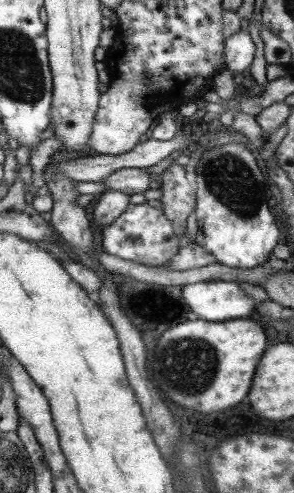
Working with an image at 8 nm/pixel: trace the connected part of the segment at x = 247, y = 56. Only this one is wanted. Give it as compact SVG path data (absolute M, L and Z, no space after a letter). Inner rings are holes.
M244 25L239 32L225 40L226 69L231 70L233 74L245 72L254 60L255 50L255 44Z

